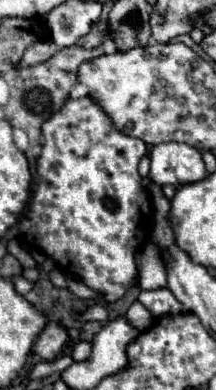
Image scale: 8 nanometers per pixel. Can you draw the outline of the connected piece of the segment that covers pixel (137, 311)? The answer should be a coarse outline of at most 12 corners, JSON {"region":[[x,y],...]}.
{"region":[[134,302],[125,316],[138,330],[148,328],[154,316],[144,304]]}

